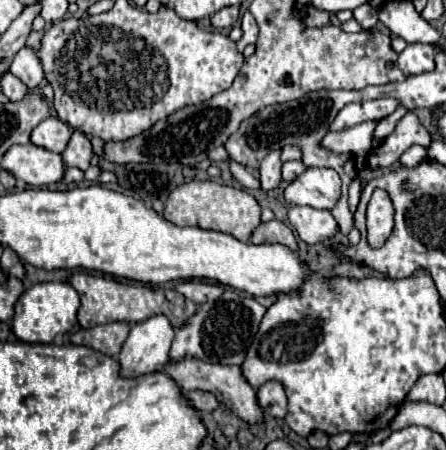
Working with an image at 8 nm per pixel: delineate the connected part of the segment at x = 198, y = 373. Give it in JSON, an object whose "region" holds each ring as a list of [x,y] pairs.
{"region":[[[181,358],[181,360],[169,360],[165,364],[167,374],[177,380],[177,384],[185,390],[185,392],[193,392],[193,390],[205,390],[211,392],[219,398],[221,404],[229,406],[237,416],[241,416],[245,422],[259,422],[263,418],[259,404],[257,404],[257,396],[255,390],[251,388],[251,384],[245,380],[243,372],[239,366],[223,366],[223,364],[211,364],[211,362],[203,362],[199,358]]]}

